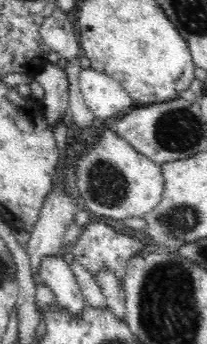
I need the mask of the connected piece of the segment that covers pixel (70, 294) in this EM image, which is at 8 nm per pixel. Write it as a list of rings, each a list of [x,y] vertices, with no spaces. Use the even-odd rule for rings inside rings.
[[[63,254],[46,256],[42,258],[42,266],[35,278],[39,282],[44,282],[45,288],[54,293],[60,308],[69,310],[70,314],[78,318],[87,302],[80,291],[80,286],[76,283],[74,273],[68,266],[68,259]]]

